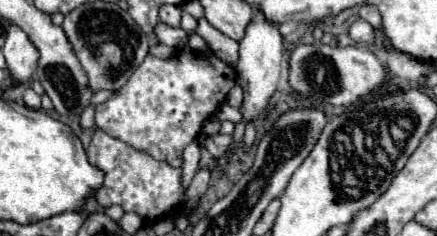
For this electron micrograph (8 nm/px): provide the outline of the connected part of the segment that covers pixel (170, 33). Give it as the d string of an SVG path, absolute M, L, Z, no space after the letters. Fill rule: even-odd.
M162 22L156 24L154 34L156 34L158 42L162 42L166 46L172 46L172 48L178 48L178 46L186 46L188 44L188 34L182 28L170 28L170 26L162 24Z

